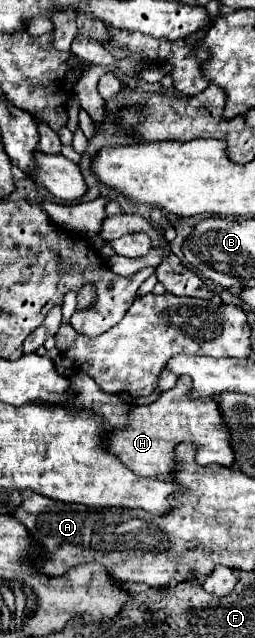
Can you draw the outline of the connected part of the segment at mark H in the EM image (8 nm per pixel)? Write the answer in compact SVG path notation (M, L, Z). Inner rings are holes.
M181 376L173 390L167 390L159 396L157 402L147 406L133 406L127 420L129 426L123 430L113 430L107 434L109 450L123 460L123 464L137 476L171 476L177 470L175 448L181 442L195 444L197 460L201 464L221 464L233 466L235 454L231 450L231 434L223 422L219 402L215 396L209 398L191 398L189 392L193 382L189 376Z

